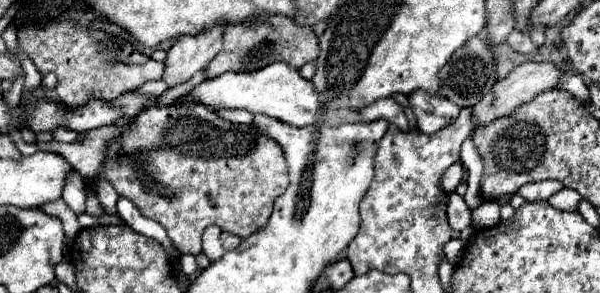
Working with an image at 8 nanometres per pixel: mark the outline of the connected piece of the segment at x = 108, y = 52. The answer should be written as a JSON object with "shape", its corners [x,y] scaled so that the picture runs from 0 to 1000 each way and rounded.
{"shape":[[[83,78],[73,92],[37,92],[30,106],[30,154],[33,167],[57,208],[63,242],[70,256],[77,249],[93,249],[97,256],[97,290],[93,290],[93,338],[103,345],[107,358],[117,365],[133,365],[147,345],[147,324],[157,324],[173,345],[187,345],[197,324],[210,311],[223,311],[243,276],[267,270],[273,256],[273,215],[263,215],[237,181],[230,181],[213,140],[190,126],[173,106],[157,106],[157,99],[130,99],[123,78]]]}

